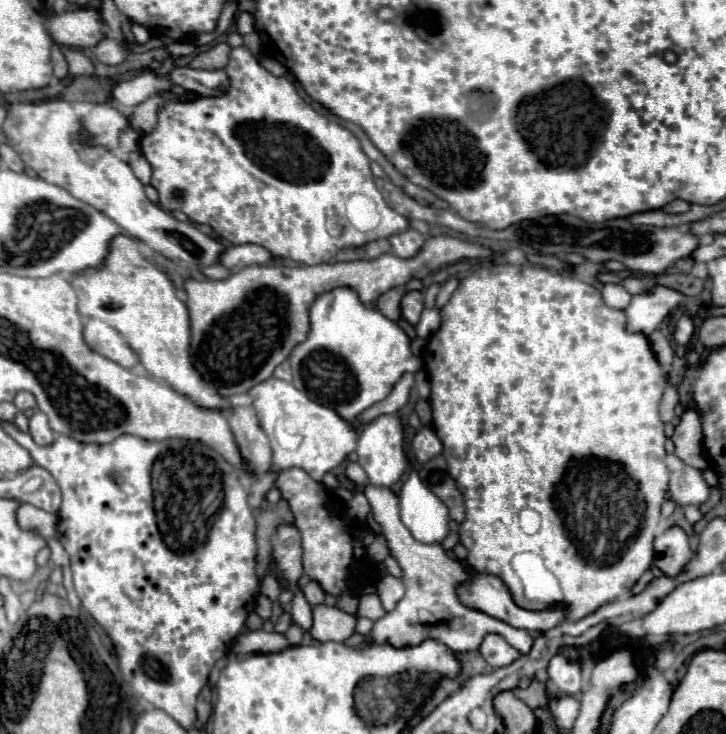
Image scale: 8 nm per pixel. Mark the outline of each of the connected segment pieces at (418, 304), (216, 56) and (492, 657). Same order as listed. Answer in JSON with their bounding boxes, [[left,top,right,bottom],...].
[[402,290,424,324],[190,42,230,70],[480,634,520,668]]

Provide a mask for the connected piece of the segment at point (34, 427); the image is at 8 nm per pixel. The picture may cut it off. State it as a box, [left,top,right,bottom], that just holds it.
[30,410,56,446]

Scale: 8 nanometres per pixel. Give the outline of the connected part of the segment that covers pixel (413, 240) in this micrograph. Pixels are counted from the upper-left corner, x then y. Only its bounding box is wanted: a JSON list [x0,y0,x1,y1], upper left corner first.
[388,228,424,258]

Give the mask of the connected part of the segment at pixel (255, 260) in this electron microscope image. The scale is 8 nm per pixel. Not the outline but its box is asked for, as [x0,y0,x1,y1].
[222,244,274,268]

